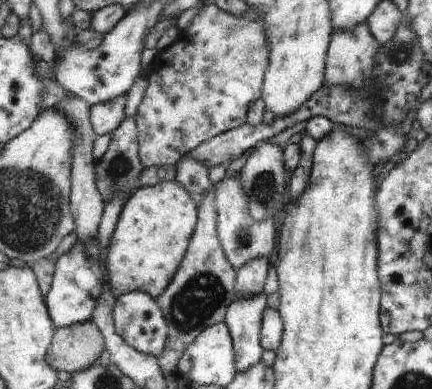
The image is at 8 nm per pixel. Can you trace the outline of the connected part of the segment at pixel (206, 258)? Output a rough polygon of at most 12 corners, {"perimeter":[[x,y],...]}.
{"perimeter":[[214,190],[184,262],[158,296],[173,373],[195,339],[226,322],[238,270],[218,235]]}

